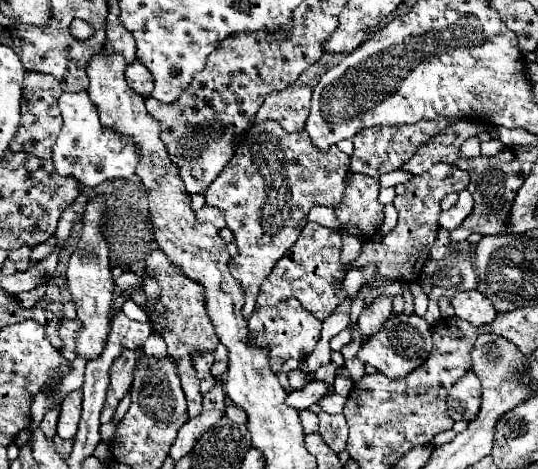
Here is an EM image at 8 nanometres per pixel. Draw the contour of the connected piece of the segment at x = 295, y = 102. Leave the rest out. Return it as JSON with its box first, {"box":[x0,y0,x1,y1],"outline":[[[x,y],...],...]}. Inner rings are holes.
{"box":[255,87,313,133],"outline":[[[287,87],[283,91],[267,95],[265,103],[261,105],[255,121],[267,121],[275,119],[281,123],[283,129],[289,133],[293,131],[303,131],[307,117],[309,117],[309,107],[311,107],[311,93],[313,87]]]}

